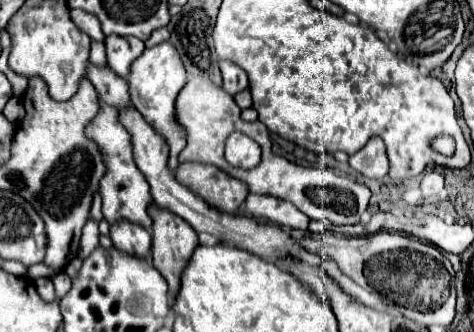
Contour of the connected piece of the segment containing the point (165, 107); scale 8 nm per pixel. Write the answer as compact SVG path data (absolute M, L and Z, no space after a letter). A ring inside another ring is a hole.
M161 42L153 48L145 48L143 54L135 60L135 64L131 64L129 70L129 94L131 94L131 102L133 106L145 116L145 120L165 136L171 154L169 154L169 170L175 172L177 170L177 156L185 146L185 134L183 128L177 124L175 120L175 98L181 92L181 88L187 82L187 72L181 64L179 52L175 50L175 46L171 46L171 42Z

